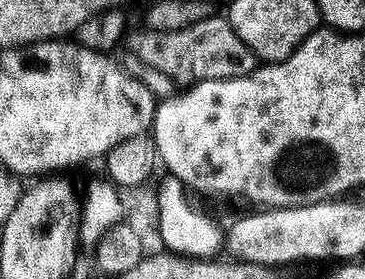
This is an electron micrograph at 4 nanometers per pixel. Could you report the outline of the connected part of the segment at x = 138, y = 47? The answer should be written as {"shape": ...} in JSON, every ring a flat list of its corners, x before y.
{"shape":[[212,16,201,20,201,24,193,24,189,28,180,30,153,30,142,28,143,30,128,29,121,39,121,65,127,73,132,74,145,88,149,88,152,94,160,99,170,98,171,95,180,93,188,86,196,86,199,82,209,80,225,80,226,78,240,78,246,74,251,74,257,69,257,59,255,53,233,32,230,22,223,16]]}

